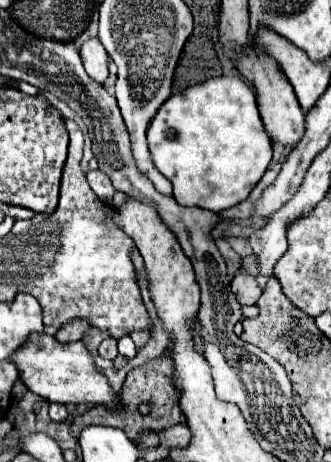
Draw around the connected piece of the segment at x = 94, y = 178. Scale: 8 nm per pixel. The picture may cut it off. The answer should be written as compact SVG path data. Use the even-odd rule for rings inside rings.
M93 170L93 172L87 172L87 182L91 186L91 190L107 204L107 206L113 206L113 196L115 196L115 188L111 186L109 178L101 172L101 170Z

